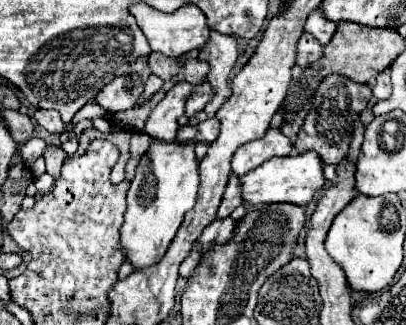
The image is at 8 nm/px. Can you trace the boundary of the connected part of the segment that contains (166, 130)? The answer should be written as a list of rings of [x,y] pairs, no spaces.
[[[186,81],[176,83],[176,87],[168,91],[166,97],[152,109],[142,131],[158,141],[174,141],[178,131],[178,117],[184,115],[184,103],[190,91],[192,91],[190,83]]]

